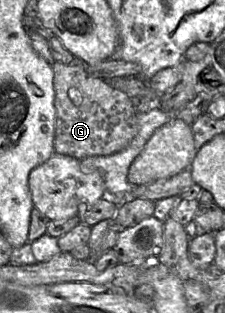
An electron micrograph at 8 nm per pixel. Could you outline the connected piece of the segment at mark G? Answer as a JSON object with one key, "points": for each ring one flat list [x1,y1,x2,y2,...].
{"points":[[80,60,65,65,55,61,54,71,56,128,54,153,78,160,104,156,125,149,138,131,138,111,134,99,114,89,106,80,89,73]]}

